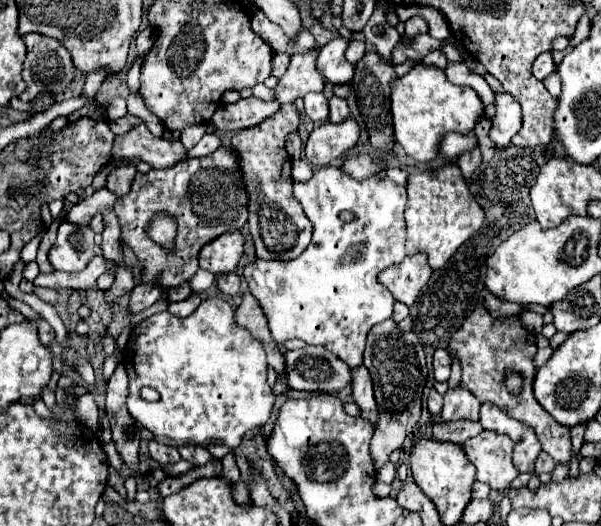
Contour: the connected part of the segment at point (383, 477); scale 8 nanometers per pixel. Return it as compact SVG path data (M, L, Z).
M387 462L376 472L376 482L390 484L395 477L395 466L392 462Z

